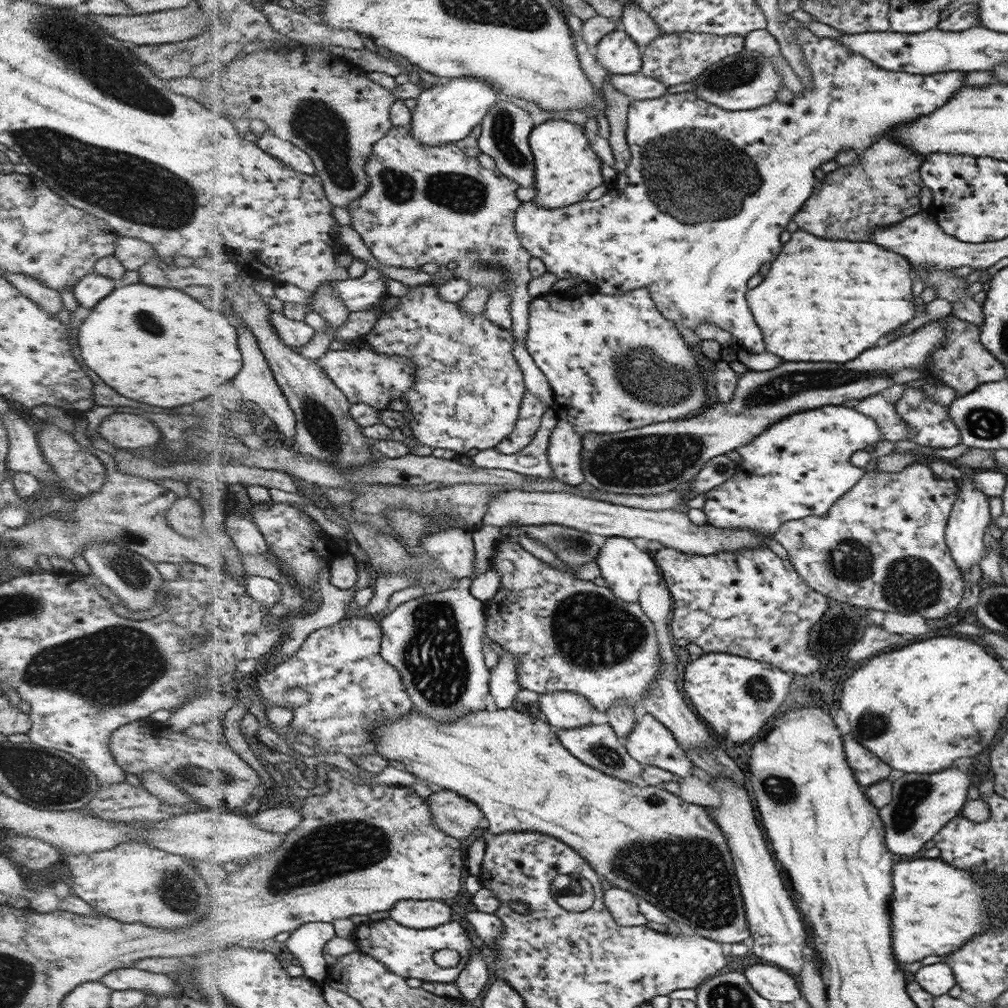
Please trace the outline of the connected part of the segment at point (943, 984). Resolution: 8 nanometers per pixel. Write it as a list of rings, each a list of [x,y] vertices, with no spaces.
[[[946,963],[923,965],[914,974],[914,980],[935,997],[948,994],[948,990],[957,984],[953,967]]]

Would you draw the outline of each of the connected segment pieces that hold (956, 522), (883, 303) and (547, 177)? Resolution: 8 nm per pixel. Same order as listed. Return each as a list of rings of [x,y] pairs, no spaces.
[[[962,476],[959,485],[962,487],[962,493],[958,494],[953,506],[952,516],[945,529],[945,541],[949,545],[957,567],[965,572],[970,571],[972,564],[980,562],[980,558],[982,558],[982,550],[984,550],[982,538],[986,534],[986,526],[992,521],[992,511],[989,503],[990,496],[985,491],[978,489],[970,477]]]
[[[800,230],[791,237],[786,250],[772,262],[762,284],[756,286],[757,281],[748,292],[750,310],[754,310],[758,326],[766,330],[766,350],[772,354],[788,362],[845,363],[860,352],[876,347],[884,334],[914,318],[914,278],[909,259],[872,242],[834,241]]]
[[[550,119],[534,128],[530,147],[536,159],[534,189],[537,195],[532,201],[541,207],[562,208],[573,205],[584,200],[590,190],[604,184],[604,178],[600,172],[600,160],[584,135],[582,126],[566,120]]]

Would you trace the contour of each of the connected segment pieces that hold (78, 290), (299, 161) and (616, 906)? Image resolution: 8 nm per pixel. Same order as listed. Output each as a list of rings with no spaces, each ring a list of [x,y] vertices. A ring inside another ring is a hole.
[[[94,272],[82,277],[73,286],[73,293],[80,308],[94,308],[115,289],[116,285],[111,278]]]
[[[267,131],[260,140],[257,140],[257,143],[262,150],[291,166],[292,170],[302,172],[302,174],[310,174],[310,176],[317,175],[314,159],[296,144],[279,138],[270,131]]]
[[[609,886],[604,894],[606,906],[614,910],[614,918],[622,922],[622,926],[640,926],[649,924],[647,918],[640,912],[639,898],[631,892]]]

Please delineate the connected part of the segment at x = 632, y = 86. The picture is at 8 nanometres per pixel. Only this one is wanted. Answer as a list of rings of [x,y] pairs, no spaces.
[[[612,74],[607,80],[618,92],[631,97],[633,101],[660,98],[667,92],[663,82],[645,74]]]

